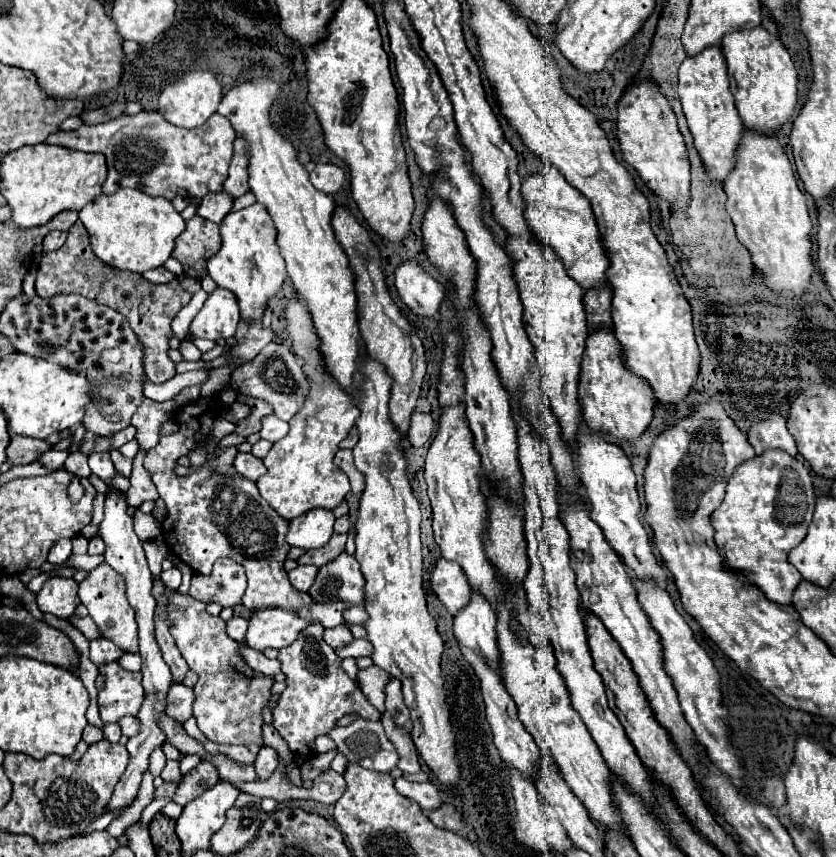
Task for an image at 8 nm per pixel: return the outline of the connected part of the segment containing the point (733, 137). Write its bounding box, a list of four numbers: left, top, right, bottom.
[678,47,744,183]

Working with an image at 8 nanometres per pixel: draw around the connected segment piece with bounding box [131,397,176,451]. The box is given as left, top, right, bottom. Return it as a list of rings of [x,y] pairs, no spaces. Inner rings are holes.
[[[148,397],[143,400],[131,419],[131,424],[136,425],[136,429],[138,429],[136,439],[140,443],[140,449],[148,451],[148,449],[152,449],[158,444],[160,425],[164,421],[172,419],[174,409],[176,409],[174,401],[156,403]]]

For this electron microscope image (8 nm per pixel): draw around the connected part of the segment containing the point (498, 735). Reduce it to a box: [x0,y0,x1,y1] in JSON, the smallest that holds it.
[460,647,542,781]

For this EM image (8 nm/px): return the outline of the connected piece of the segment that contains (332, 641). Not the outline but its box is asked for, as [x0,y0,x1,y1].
[324,625,352,649]

